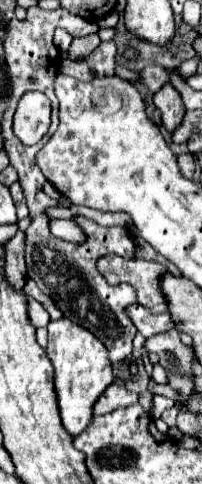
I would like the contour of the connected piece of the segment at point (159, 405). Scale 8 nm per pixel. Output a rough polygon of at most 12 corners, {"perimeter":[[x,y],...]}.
{"perimeter":[[154,396],[152,416],[160,418],[166,408],[172,408],[174,402],[166,396]]}

